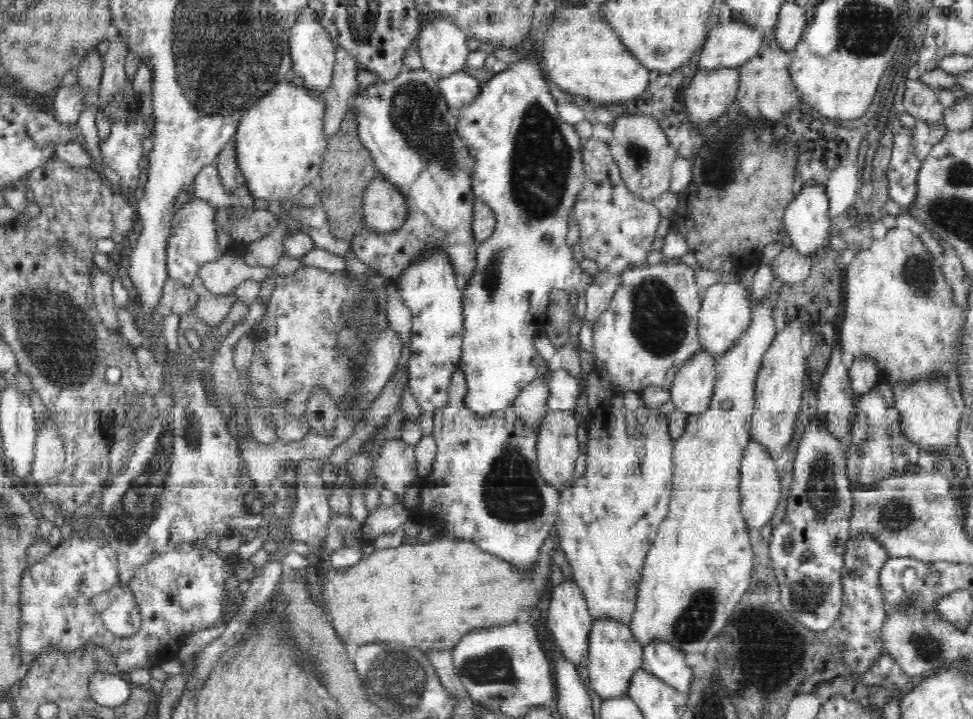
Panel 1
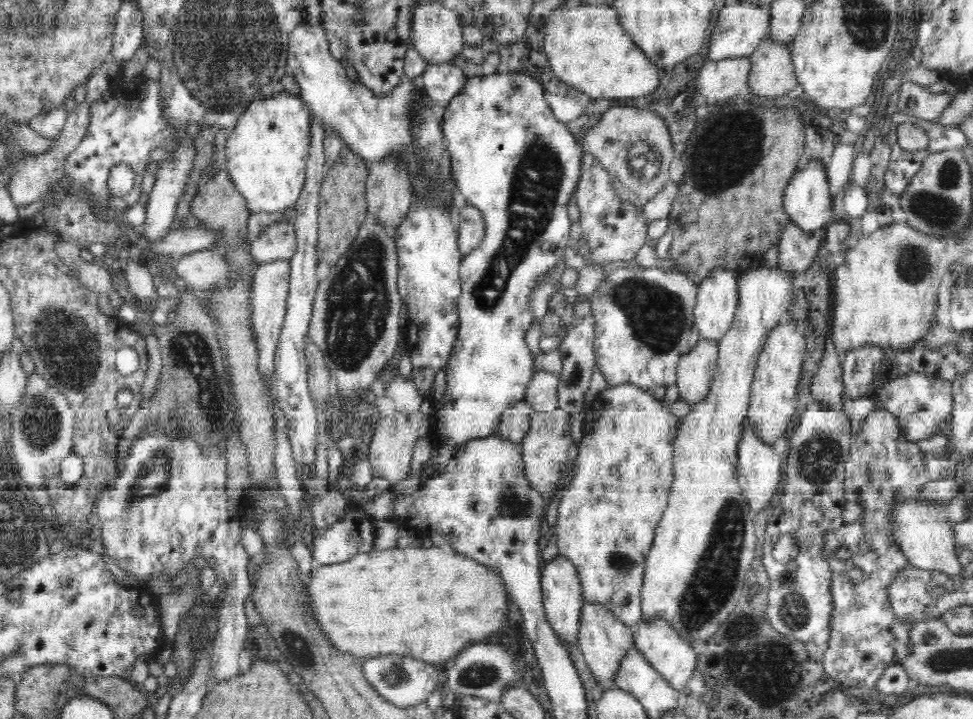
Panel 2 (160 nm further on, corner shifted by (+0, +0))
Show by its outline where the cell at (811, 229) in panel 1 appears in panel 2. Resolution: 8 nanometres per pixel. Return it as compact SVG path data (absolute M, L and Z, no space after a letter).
M818 160L809 161L801 170L793 174L783 196L784 211L796 226L806 232L822 232L825 228L824 224L832 220L832 203L825 165Z

